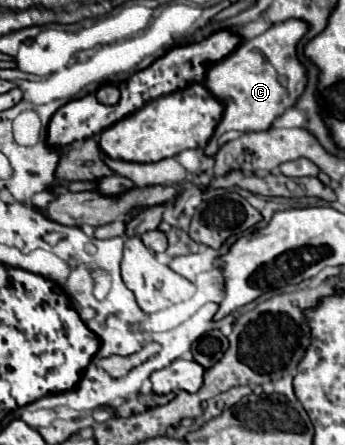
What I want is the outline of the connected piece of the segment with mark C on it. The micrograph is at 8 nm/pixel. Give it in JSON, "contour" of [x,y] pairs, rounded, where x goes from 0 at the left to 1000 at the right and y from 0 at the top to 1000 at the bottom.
{"contour":[[[829,45],[817,54],[794,54],[765,76],[707,90],[667,126],[655,126],[655,135],[643,135],[643,144],[620,144],[620,153],[597,162],[591,193],[609,198],[609,207],[655,238],[620,310],[591,335],[600,351],[617,353],[629,344],[626,310],[643,297],[777,292],[806,261],[864,229],[887,202],[893,166],[858,126],[858,103],[887,72],[893,54],[881,45]]]}

